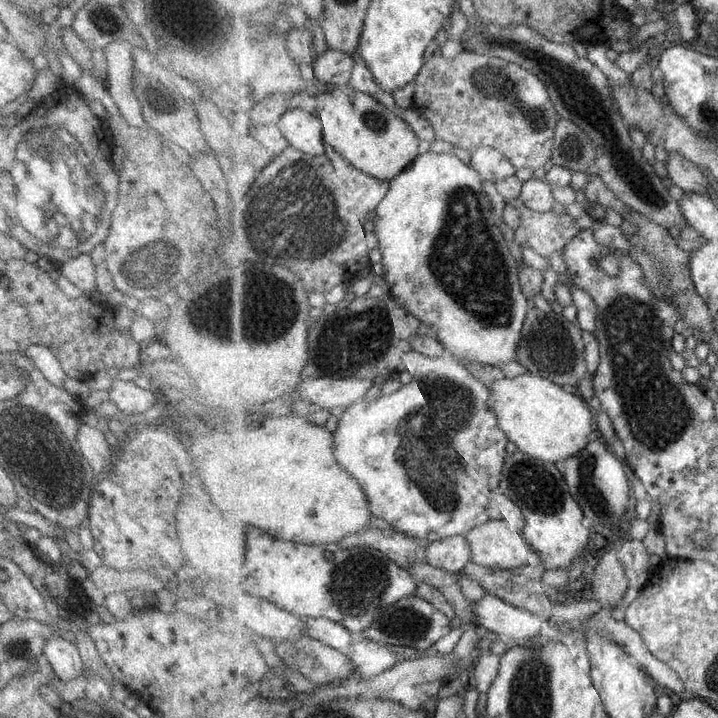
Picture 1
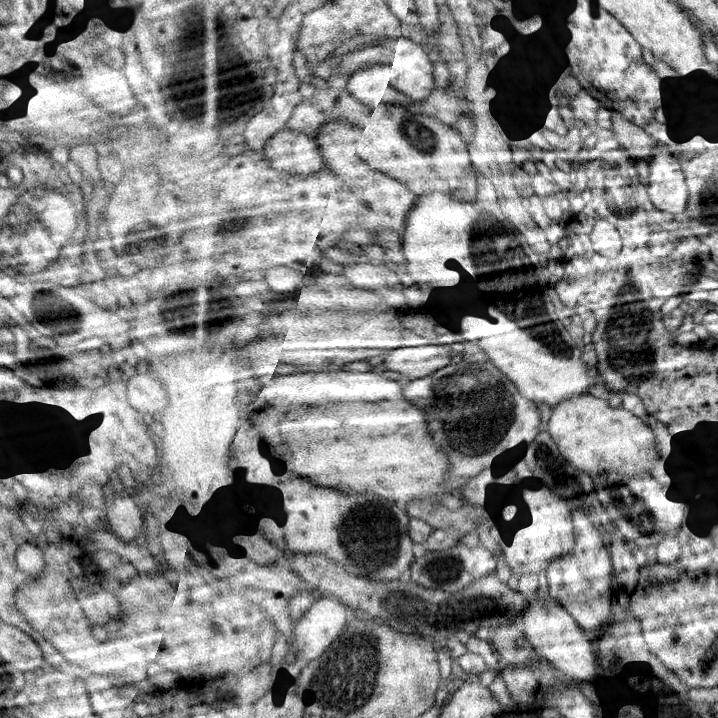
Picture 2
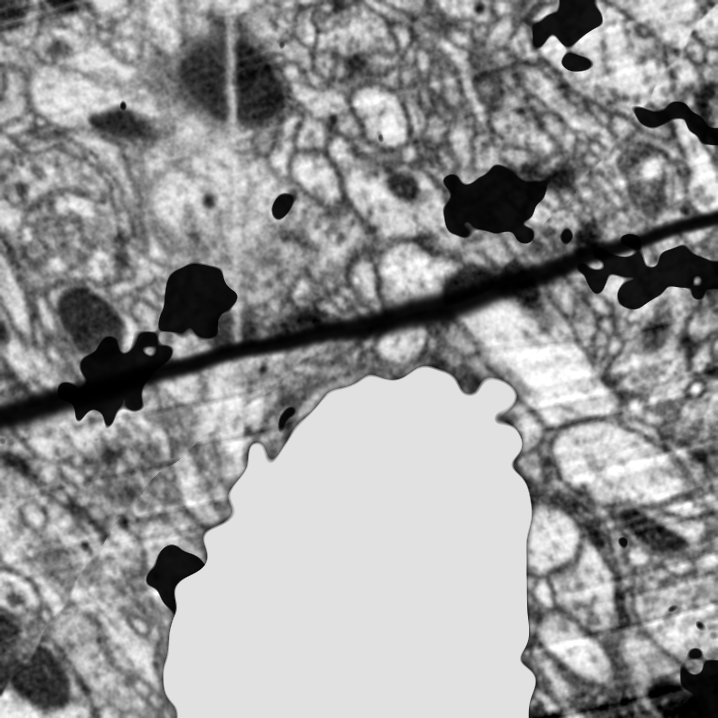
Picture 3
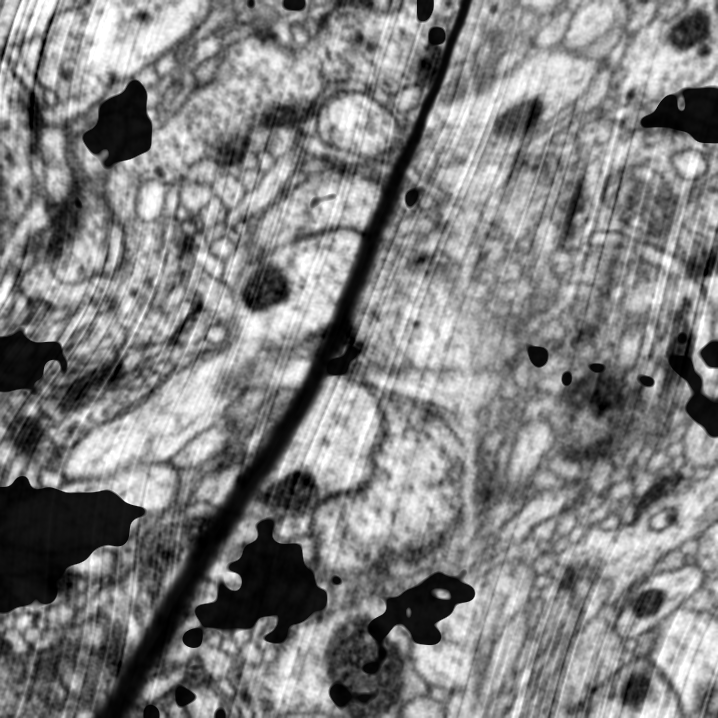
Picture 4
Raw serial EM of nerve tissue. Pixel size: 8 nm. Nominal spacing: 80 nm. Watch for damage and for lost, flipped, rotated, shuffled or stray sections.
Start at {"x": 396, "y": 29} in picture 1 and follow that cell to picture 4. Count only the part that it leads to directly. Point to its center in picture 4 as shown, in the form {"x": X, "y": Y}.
{"x": 362, "y": 124}

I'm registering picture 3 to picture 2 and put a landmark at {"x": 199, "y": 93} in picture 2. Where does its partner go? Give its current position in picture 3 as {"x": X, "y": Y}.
{"x": 220, "y": 86}

